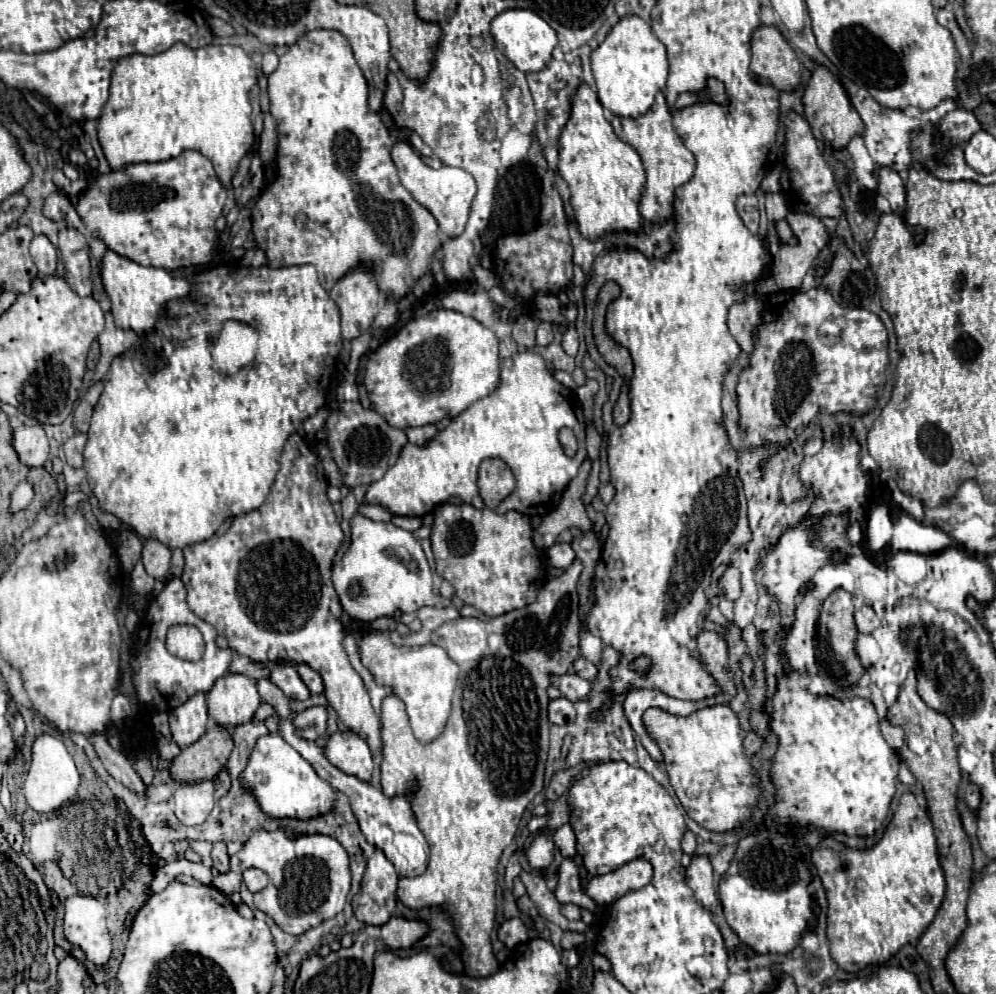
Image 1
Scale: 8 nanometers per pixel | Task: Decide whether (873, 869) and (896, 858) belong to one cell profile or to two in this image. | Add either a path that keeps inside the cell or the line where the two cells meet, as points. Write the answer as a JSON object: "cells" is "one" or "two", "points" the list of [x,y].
{"cells":"one","points":[[884,864]]}

